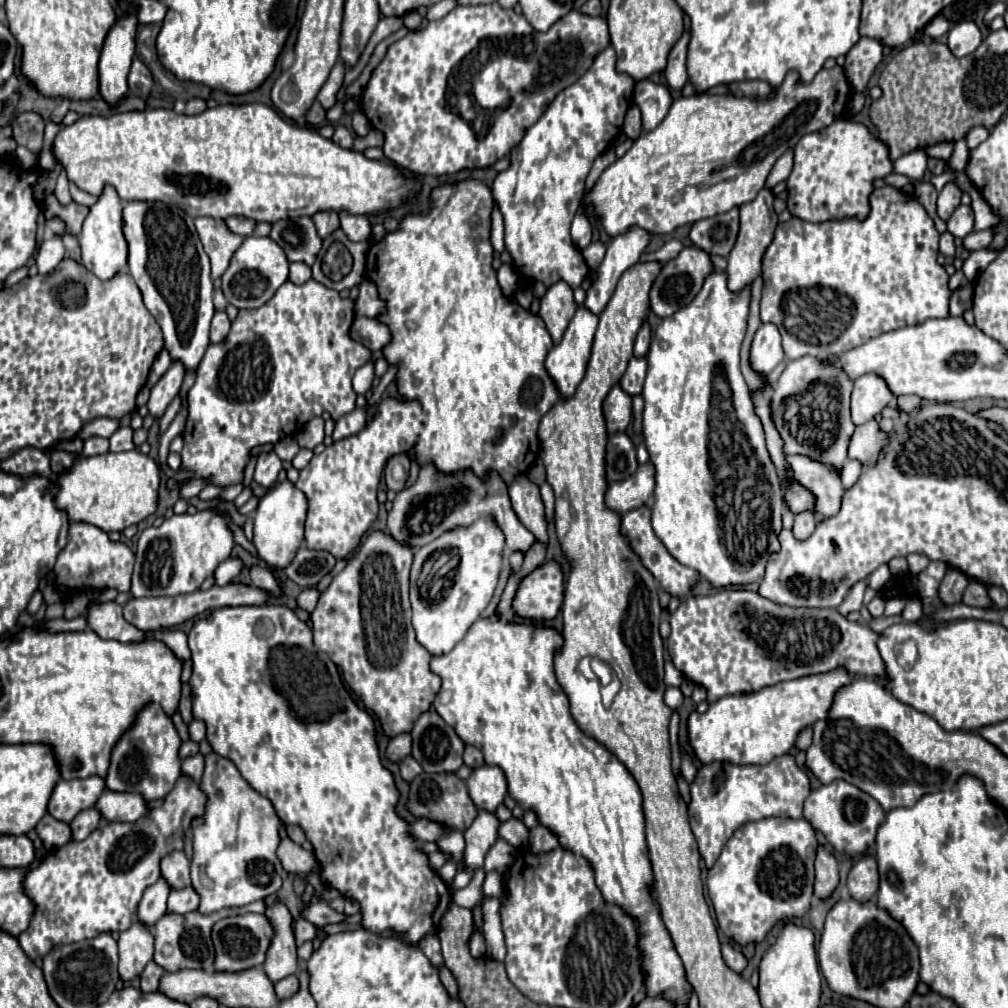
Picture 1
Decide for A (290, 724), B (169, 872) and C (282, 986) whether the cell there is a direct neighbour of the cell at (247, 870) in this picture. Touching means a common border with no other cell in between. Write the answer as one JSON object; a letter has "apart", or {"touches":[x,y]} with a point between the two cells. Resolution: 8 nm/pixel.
{"A":{"touches":[250,784]},"B":{"touches":[189,873]},"C":"apart"}

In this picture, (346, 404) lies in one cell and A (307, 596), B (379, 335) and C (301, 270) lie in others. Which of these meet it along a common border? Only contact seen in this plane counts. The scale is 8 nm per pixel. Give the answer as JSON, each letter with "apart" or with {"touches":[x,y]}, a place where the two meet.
{"A":"apart","B":{"touches":[356,340]},"C":{"touches":[299,284]}}

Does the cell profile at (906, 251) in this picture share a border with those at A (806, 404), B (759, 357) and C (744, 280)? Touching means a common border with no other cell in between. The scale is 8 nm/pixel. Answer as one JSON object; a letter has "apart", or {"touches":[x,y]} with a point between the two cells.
{"A":{"touches":[804,356]},"B":{"touches":[780,337]},"C":{"touches":[767,248]}}

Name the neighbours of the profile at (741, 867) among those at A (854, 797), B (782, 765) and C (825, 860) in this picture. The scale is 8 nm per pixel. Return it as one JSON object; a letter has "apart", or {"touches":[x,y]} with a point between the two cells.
{"A":{"touches":[809,823]},"B":{"touches":[748,822]},"C":{"touches":[814,871]}}

